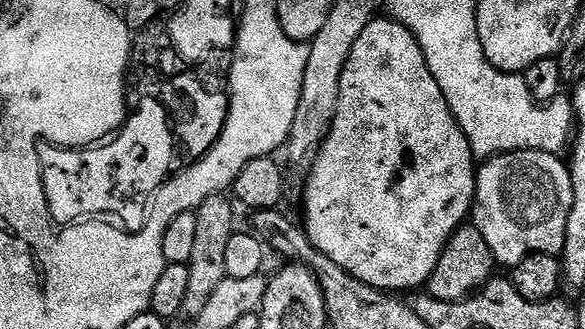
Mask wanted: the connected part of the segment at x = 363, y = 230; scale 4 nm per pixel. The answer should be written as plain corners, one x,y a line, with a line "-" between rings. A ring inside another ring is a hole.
376,18
361,30
361,38
353,45
349,54
349,62
341,74
337,114
331,123
331,129
319,147
315,165
306,173
307,185
303,188
303,220
307,239
317,250
321,250
341,270
353,274
361,282
380,289
388,294
403,294
410,288
422,289
427,279
433,274
449,238
472,215
475,203
475,174
477,161
457,118
453,118
453,110
449,110
449,102
445,102
445,94
441,94
441,86
437,86
437,78
429,74
429,66
417,38
406,26
390,18

